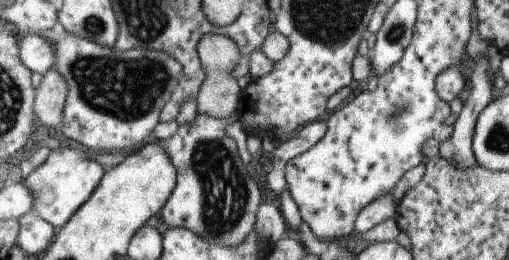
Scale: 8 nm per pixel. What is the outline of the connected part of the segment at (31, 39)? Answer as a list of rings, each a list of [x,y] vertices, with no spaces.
[[[26,34],[17,43],[20,61],[34,73],[44,75],[55,67],[55,47],[44,36]]]

